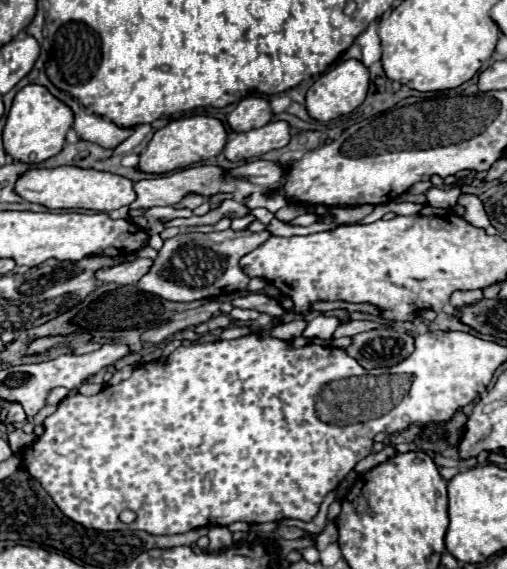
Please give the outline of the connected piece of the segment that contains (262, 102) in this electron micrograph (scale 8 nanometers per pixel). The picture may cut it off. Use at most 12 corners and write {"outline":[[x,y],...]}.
{"outline":[[248,96],[228,114],[236,132],[262,128],[272,120],[264,96]]}

